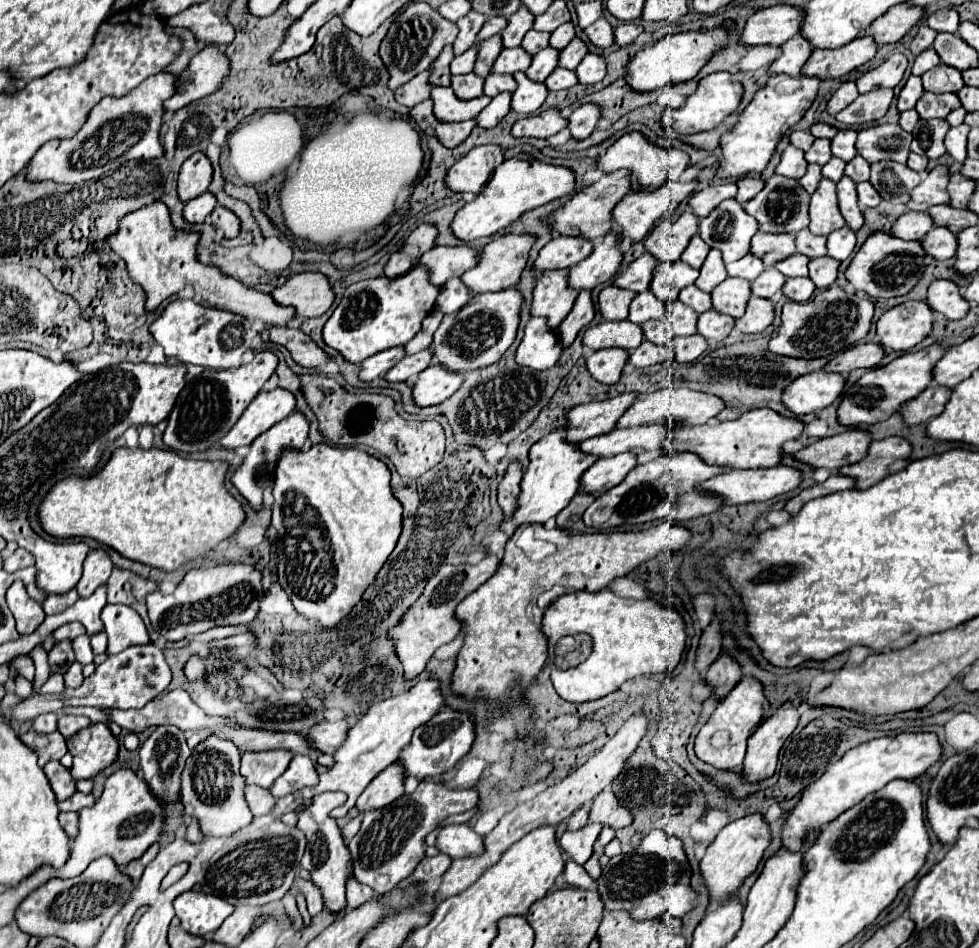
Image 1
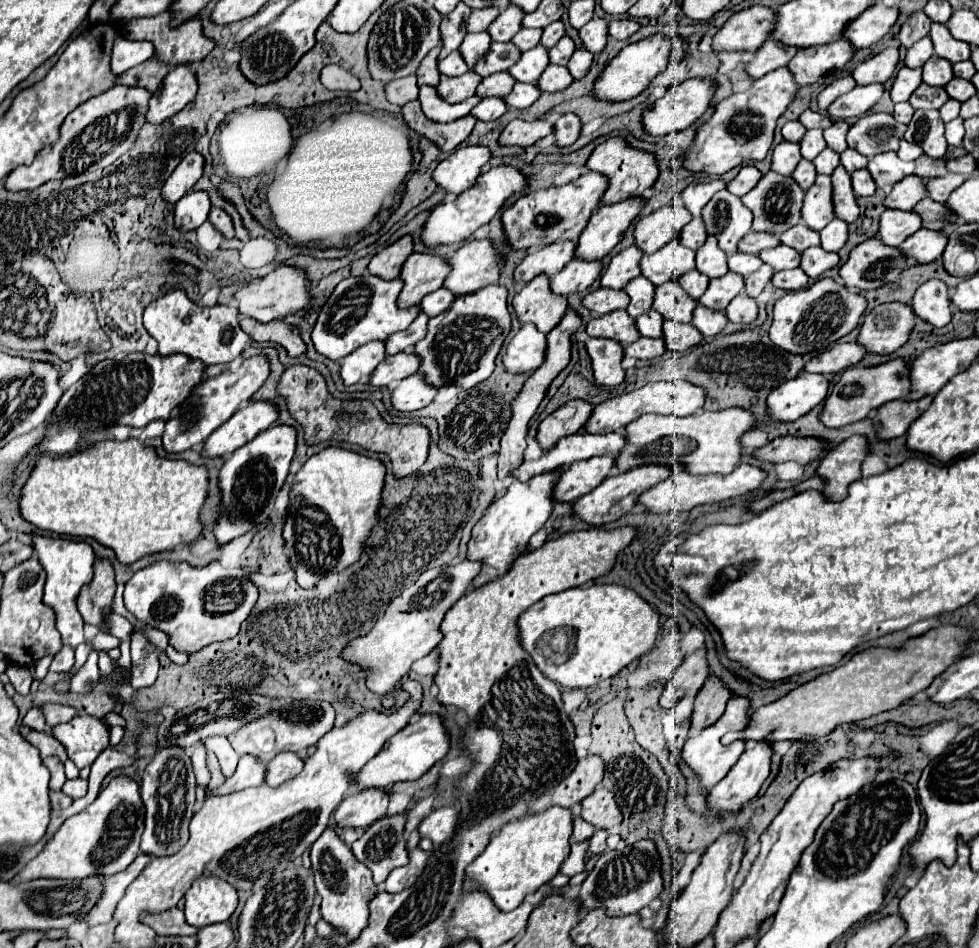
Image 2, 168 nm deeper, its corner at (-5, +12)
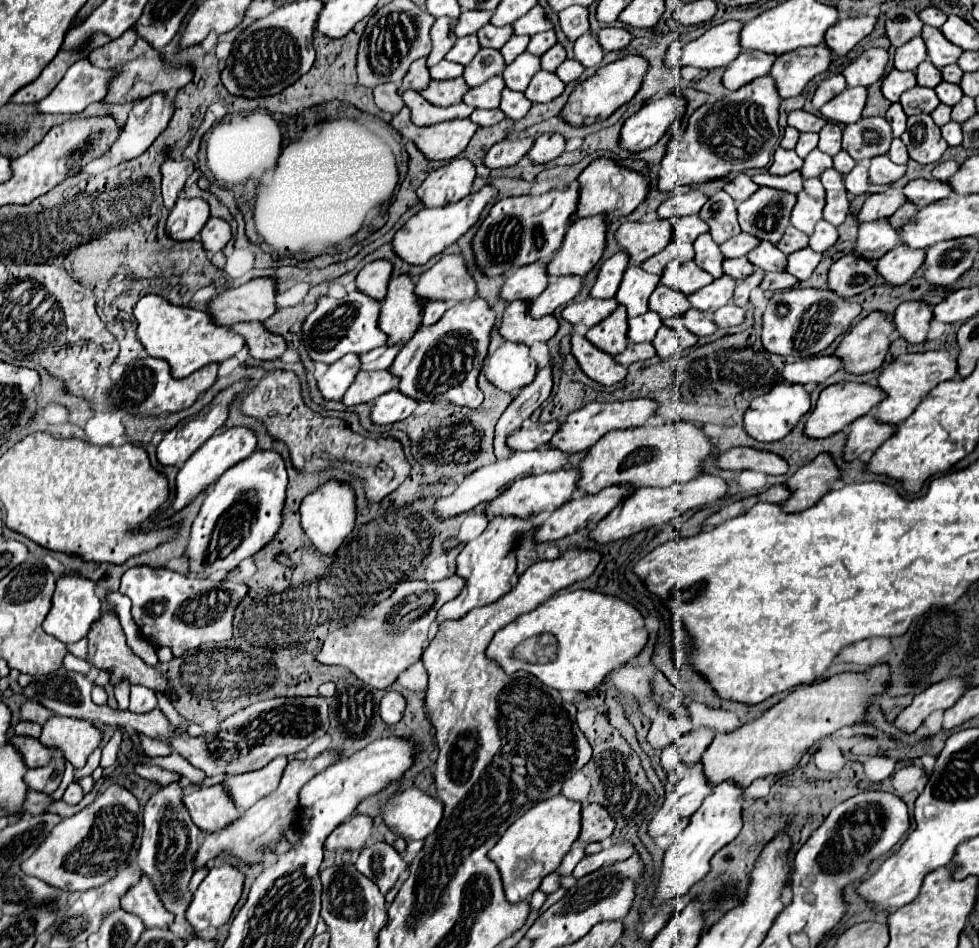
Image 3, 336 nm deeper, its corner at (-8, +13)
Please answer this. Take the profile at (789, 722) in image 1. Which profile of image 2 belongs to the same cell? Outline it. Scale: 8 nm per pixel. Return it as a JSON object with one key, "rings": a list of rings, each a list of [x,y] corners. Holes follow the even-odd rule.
{"rings":[[[752,741],[748,743],[742,757],[728,771],[728,775],[710,789],[708,805],[710,809],[738,811],[746,801],[758,795],[762,783],[770,775],[772,763],[772,743],[770,741]]]}

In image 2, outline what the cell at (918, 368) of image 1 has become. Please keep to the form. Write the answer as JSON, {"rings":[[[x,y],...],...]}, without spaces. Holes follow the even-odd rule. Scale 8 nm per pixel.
{"rings":[[[892,359],[880,365],[872,365],[872,367],[850,367],[842,373],[830,397],[824,401],[824,411],[820,419],[828,427],[844,427],[848,423],[866,419],[872,411],[876,411],[880,405],[888,401],[904,399],[908,391],[912,391],[910,365],[904,359]]]}

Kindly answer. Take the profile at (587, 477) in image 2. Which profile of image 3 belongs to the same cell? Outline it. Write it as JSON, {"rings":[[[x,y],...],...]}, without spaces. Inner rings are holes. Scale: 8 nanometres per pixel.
{"rings":[[[555,470],[555,472],[519,478],[509,488],[505,488],[497,498],[487,502],[483,514],[487,520],[493,520],[495,516],[515,516],[515,518],[525,520],[529,516],[537,516],[539,512],[553,512],[555,508],[565,504],[569,498],[573,498],[575,476],[579,476],[575,470]]]}

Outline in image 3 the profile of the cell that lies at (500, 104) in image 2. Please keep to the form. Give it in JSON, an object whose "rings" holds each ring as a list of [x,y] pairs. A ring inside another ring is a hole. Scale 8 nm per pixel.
{"rings":[[[493,108],[493,110],[475,110],[471,114],[471,120],[477,124],[477,126],[495,126],[503,120],[503,112],[499,108]]]}

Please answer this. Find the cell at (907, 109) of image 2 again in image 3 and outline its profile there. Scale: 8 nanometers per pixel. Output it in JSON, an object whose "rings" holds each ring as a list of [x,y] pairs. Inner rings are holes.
{"rings":[[[891,104],[889,110],[887,110],[887,114],[885,114],[885,118],[887,118],[887,122],[891,124],[893,136],[899,138],[899,136],[905,132],[905,122],[907,122],[907,116],[905,116],[901,104]]]}

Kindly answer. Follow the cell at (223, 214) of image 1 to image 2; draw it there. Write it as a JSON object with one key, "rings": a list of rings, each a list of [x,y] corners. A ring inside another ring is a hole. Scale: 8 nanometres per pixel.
{"rings":[[[214,207],[214,209],[210,211],[208,221],[210,221],[224,237],[228,237],[228,239],[234,237],[234,225],[232,225],[232,219],[230,219],[230,215],[228,215],[224,209]]]}

